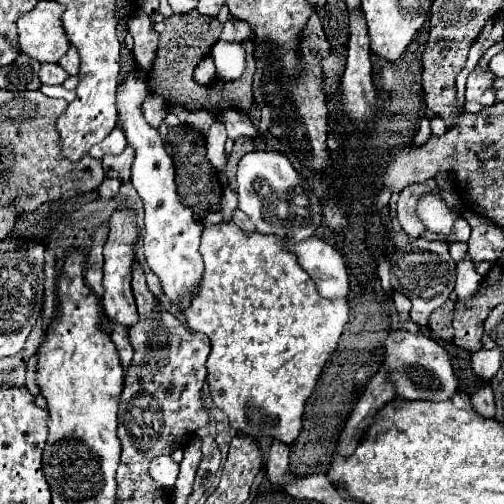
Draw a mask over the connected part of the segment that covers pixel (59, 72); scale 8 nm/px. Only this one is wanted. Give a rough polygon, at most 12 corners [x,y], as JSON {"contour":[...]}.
{"contour":[[42,64],[42,84],[62,84],[68,72],[58,64]]}

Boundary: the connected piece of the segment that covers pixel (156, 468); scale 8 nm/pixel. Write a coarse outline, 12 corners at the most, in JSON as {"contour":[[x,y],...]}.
{"contour":[[170,456],[150,462],[150,476],[164,488],[172,488],[180,464]]}

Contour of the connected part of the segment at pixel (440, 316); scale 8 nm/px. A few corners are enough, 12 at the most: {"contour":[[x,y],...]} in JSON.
{"contour":[[454,302],[442,304],[430,316],[428,328],[442,340],[454,338]]}

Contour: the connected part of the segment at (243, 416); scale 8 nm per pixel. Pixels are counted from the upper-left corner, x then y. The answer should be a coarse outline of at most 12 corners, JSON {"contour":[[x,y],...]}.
{"contour":[[208,224],[182,312],[230,426],[294,442],[348,322],[276,236]]}

